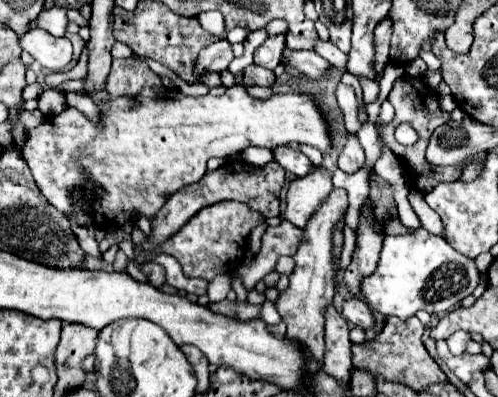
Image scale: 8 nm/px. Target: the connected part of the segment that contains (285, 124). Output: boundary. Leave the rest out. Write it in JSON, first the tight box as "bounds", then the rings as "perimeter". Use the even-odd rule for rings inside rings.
{"bounds":[25,85,331,229],"perimeter":[[[235,85],[219,97],[187,97],[175,89],[145,87],[133,97],[111,97],[105,103],[97,123],[73,107],[67,107],[63,113],[51,117],[51,121],[47,119],[45,125],[29,131],[29,139],[25,143],[25,161],[37,187],[55,209],[69,215],[75,205],[73,193],[79,191],[87,203],[87,215],[91,217],[93,225],[99,229],[109,229],[123,227],[133,219],[133,215],[143,215],[153,221],[171,193],[199,181],[205,175],[207,161],[211,157],[231,157],[249,145],[273,149],[289,143],[307,143],[323,153],[327,153],[331,147],[327,125],[315,101],[307,95],[283,93],[269,99],[255,99],[243,85]]]}

